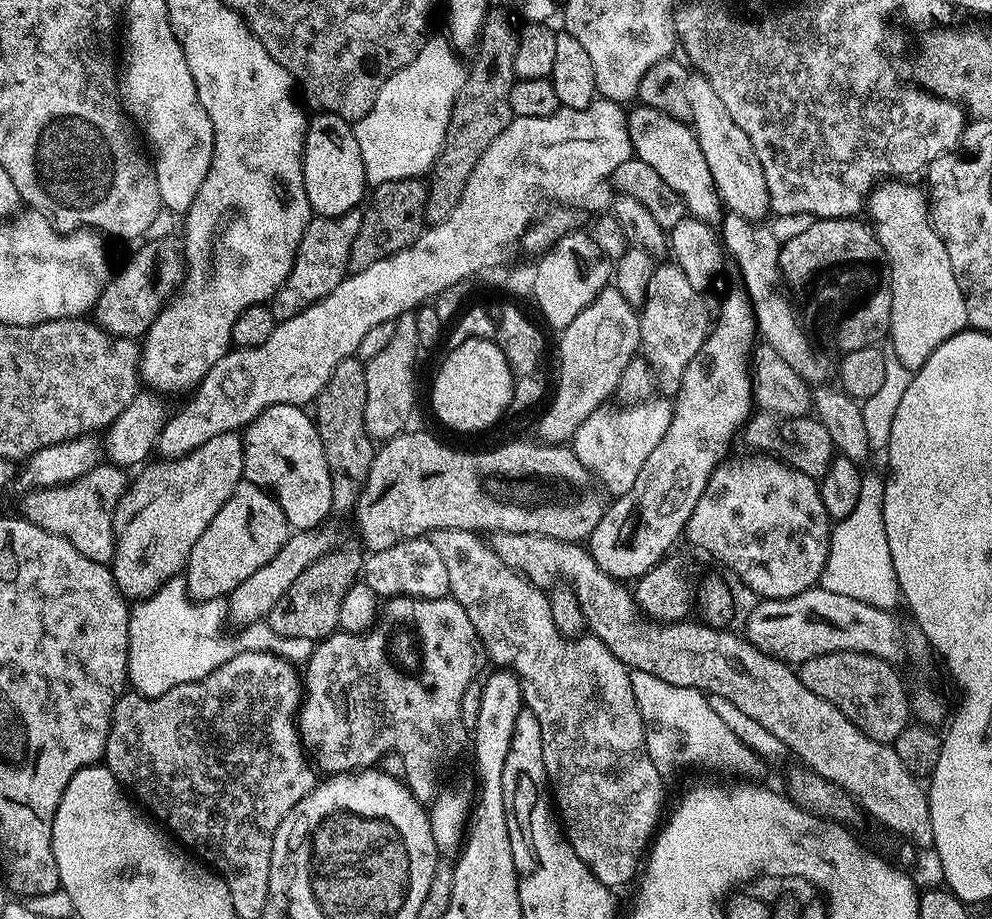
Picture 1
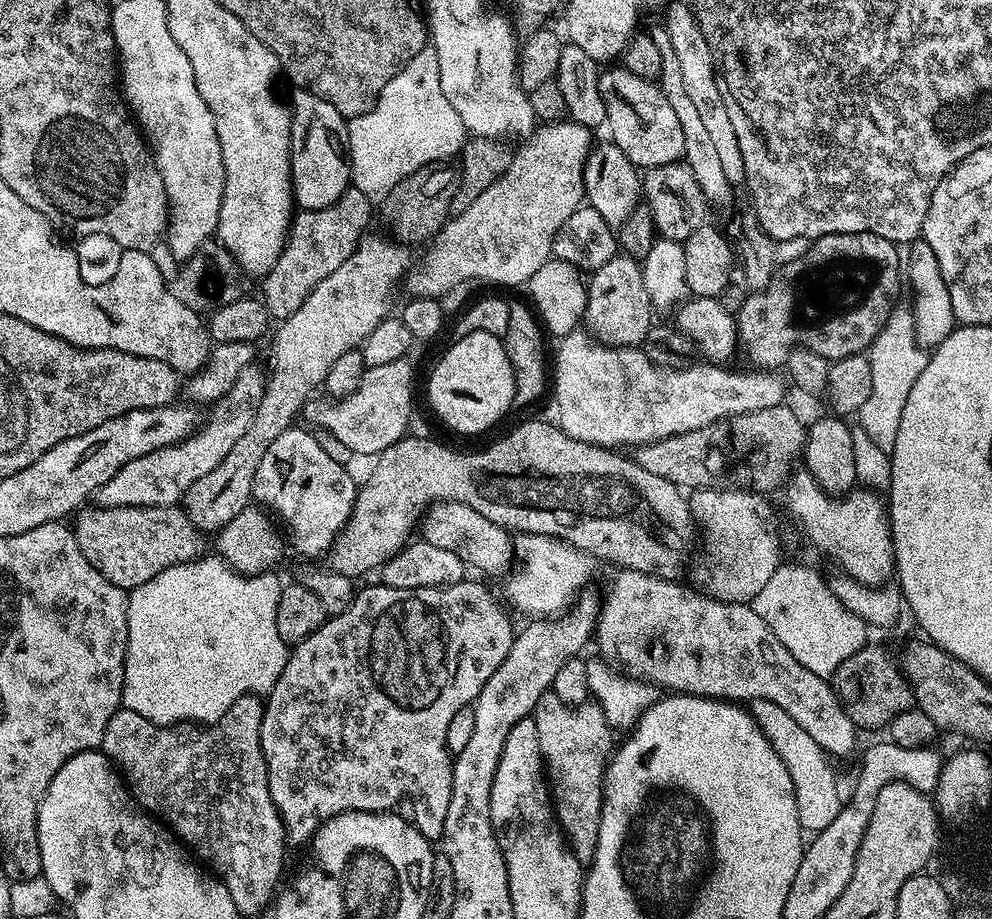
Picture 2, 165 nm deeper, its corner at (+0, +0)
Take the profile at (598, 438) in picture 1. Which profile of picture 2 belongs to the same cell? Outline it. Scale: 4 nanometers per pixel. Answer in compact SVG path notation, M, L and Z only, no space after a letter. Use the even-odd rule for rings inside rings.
M577 330L571 332L569 336L563 337L559 341L560 349L556 352L556 364L554 360L554 388L556 384L556 412L560 415L558 419L558 427L566 433L570 438L581 440L587 444L599 444L602 448L619 449L619 444L632 444L631 446L639 446L649 444L655 440L661 440L667 436L677 436L678 434L686 434L690 430L698 430L702 426L710 426L715 424L717 420L726 420L729 416L737 416L738 414L750 414L754 410L766 410L766 406L778 406L785 403L784 396L790 389L790 384L783 375L779 376L776 370L750 370L752 372L731 372L728 366L721 366L716 362L696 362L689 363L686 368L663 368L658 366L648 357L647 351L641 350L636 346L613 346L605 344L596 339L591 332L587 330Z

